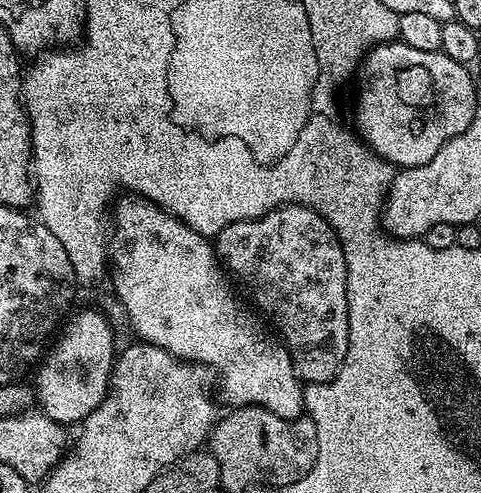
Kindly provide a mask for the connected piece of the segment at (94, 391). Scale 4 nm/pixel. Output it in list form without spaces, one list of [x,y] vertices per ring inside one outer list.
[[[84,309],[81,313],[74,313],[71,314],[72,322],[63,326],[64,334],[62,329],[55,338],[56,346],[54,341],[39,362],[40,374],[34,380],[34,397],[44,416],[65,427],[84,422],[90,411],[102,403],[108,394],[112,362],[118,352],[118,344],[112,338],[112,325],[98,310]]]

